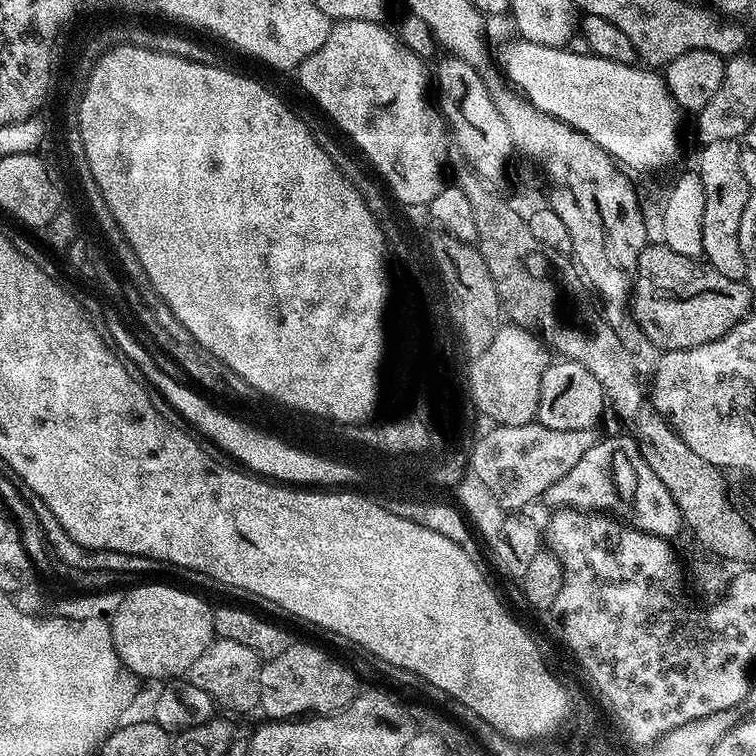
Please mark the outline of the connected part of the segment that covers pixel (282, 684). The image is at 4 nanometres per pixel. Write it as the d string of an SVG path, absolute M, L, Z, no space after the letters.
M289 643L282 654L267 661L260 669L260 707L269 721L304 718L309 714L330 716L344 711L358 695L358 676L346 663L331 660L312 644Z

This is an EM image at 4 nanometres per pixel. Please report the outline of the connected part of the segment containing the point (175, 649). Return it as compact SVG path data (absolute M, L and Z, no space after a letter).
M140 584L133 592L125 591L124 601L110 617L112 625L112 647L115 648L120 663L137 678L172 682L183 677L206 654L216 631L212 621L213 605L207 604L200 596L195 596L187 587L171 588L168 584Z

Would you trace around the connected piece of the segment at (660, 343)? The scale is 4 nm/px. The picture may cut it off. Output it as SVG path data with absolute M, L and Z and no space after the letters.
M652 242L640 252L630 307L633 318L649 341L661 350L673 352L697 348L725 336L739 320L748 315L753 307L752 296L753 289L744 280L726 278L726 274L718 274L718 270L711 268L703 259L691 260L682 254L674 254L674 250L670 250L663 242Z

